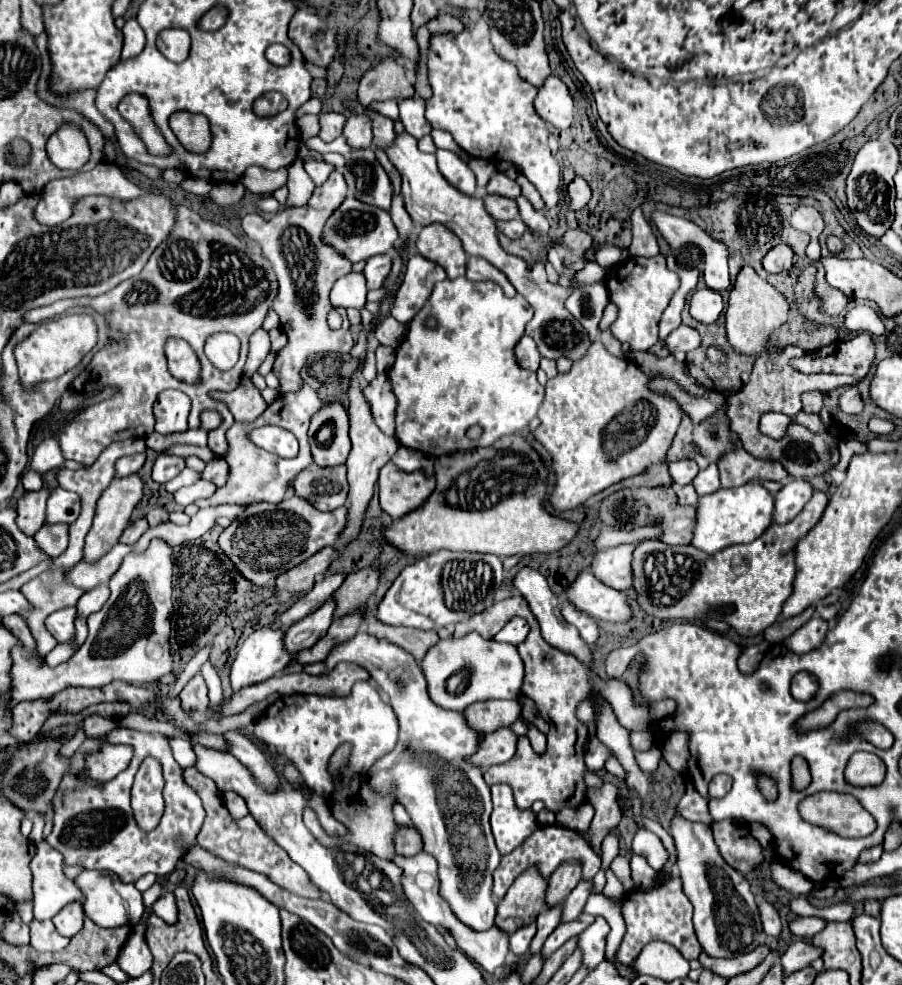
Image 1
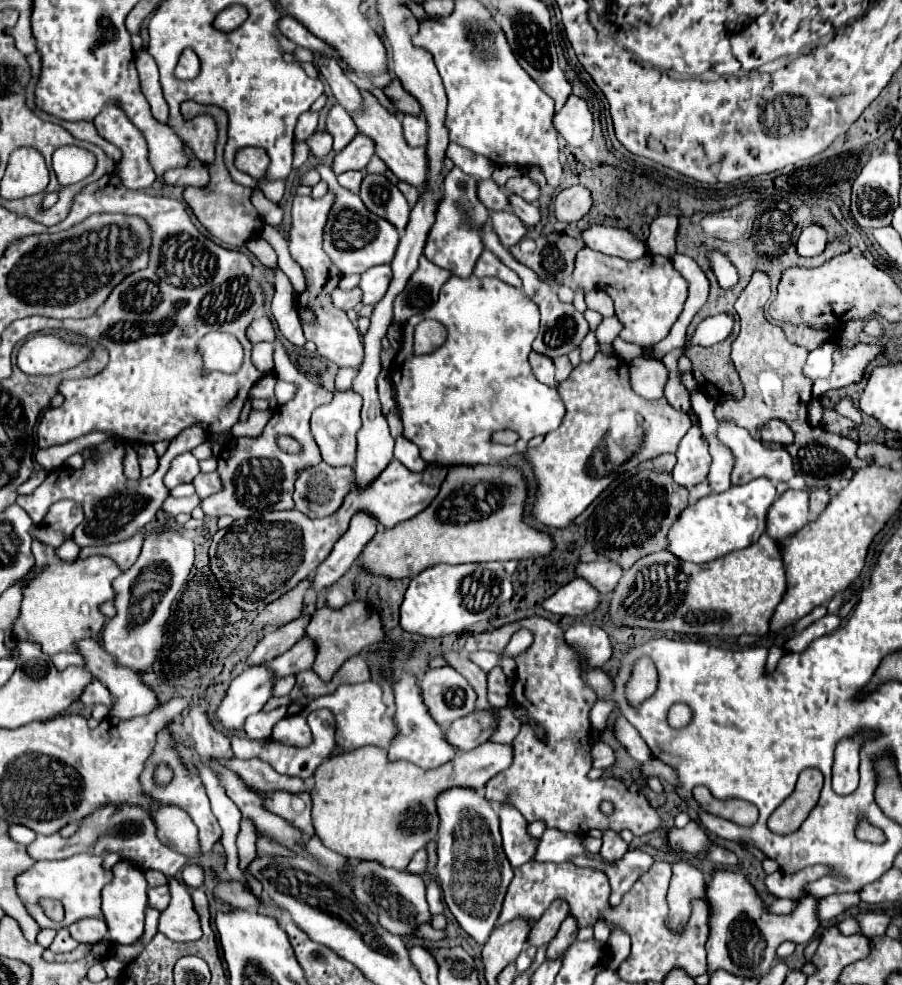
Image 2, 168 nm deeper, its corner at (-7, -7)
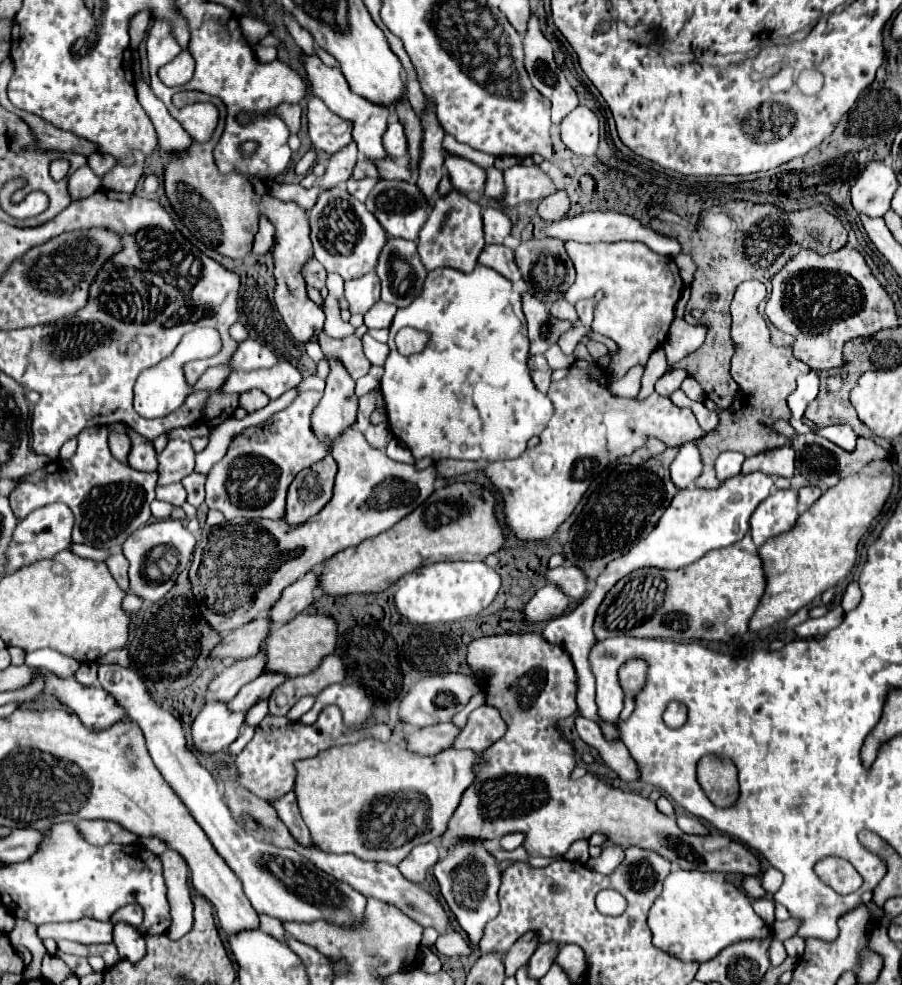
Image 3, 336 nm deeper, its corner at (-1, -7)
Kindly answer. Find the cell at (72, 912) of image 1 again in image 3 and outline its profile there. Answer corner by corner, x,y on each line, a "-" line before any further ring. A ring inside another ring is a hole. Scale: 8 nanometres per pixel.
81,919
73,923
43,923
37,927
39,939
69,939
77,943
111,943
113,941
113,925
97,919

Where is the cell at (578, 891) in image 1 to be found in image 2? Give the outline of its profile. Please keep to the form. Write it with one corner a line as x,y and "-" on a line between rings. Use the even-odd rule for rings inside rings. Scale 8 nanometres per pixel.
569,915
569,917
561,923
555,939
549,943
549,947
547,947
547,957
549,957
549,959
555,959
557,955
561,955
561,953
571,945
571,941
575,941
575,937
577,937
577,921
575,921
575,917

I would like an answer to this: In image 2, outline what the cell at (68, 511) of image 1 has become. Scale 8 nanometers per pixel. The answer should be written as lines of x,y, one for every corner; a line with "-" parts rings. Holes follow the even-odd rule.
63,499
63,501
57,501
55,505
51,505
47,517
45,517
39,525
33,525
31,535
33,535
35,539
51,545
51,547
59,547
63,541
71,539
75,527
77,527
81,521
83,521
83,507
81,507
77,501
73,501
73,499

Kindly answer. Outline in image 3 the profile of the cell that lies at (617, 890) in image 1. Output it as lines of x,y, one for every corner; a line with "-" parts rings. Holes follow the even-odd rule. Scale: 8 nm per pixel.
575,841
571,847
569,847
569,851
563,855
565,859
569,859
569,861
577,861
577,863
587,863
587,859
589,859
589,853
587,853
587,841

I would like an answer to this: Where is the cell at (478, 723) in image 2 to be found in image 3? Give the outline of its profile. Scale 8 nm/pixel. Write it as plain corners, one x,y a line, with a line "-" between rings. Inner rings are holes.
435,723
423,729
417,729
409,733
403,741
407,751
421,753
421,755
433,755
443,749
449,749
449,741
457,737
457,727
451,723

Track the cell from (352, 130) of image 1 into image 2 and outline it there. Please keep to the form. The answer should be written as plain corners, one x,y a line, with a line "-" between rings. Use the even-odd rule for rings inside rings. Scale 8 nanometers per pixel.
357,133
355,139
343,151
337,153
331,167
335,175
341,175
351,169
363,171
367,167
367,161
371,161
373,155
375,155
375,143
369,137
365,137
363,133

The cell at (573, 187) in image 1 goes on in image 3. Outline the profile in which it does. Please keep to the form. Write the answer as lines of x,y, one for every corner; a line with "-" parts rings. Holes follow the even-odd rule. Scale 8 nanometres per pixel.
557,191
539,203
539,217
543,221
557,221
565,217
567,211
569,211
569,197
565,191

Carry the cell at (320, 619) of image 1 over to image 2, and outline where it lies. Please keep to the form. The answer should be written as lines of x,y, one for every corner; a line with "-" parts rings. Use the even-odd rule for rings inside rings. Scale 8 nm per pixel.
311,637
299,639
289,651
269,661
271,669
275,669
275,677
299,673
311,669
315,663
315,641

